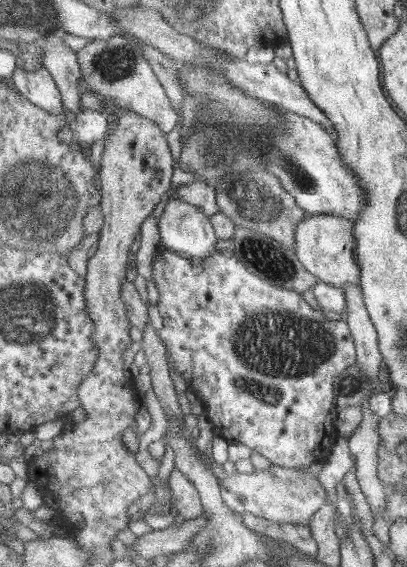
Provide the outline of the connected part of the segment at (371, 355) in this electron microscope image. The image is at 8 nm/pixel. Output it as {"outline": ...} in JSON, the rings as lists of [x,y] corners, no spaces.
{"outline":[[[346,285],[347,317],[351,333],[357,343],[358,365],[366,373],[366,380],[378,381],[383,362],[376,325],[372,322],[360,285]]]}

